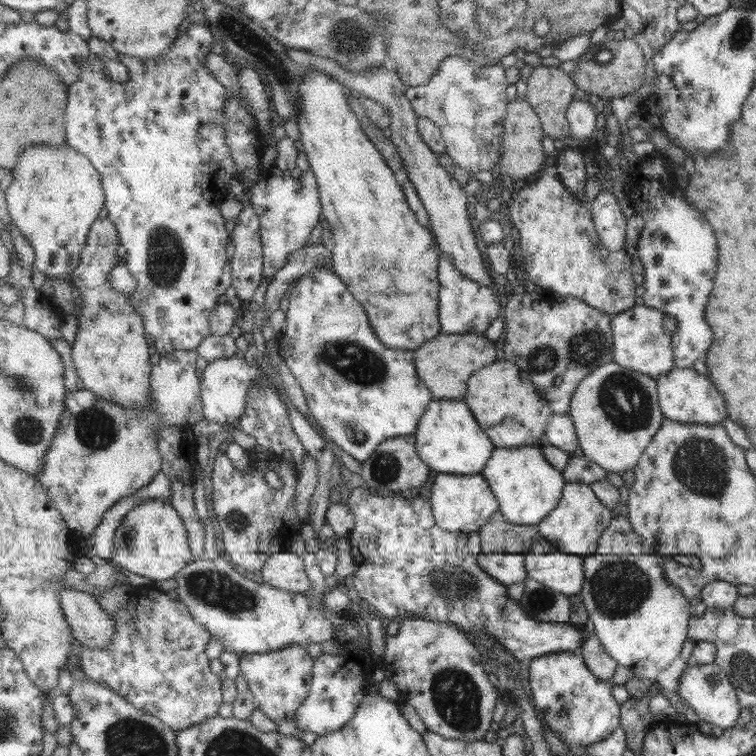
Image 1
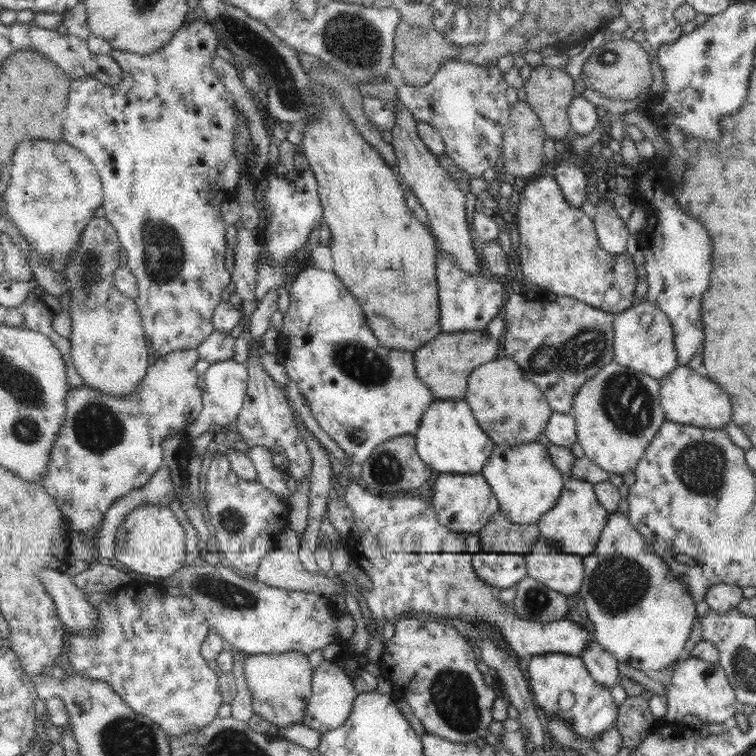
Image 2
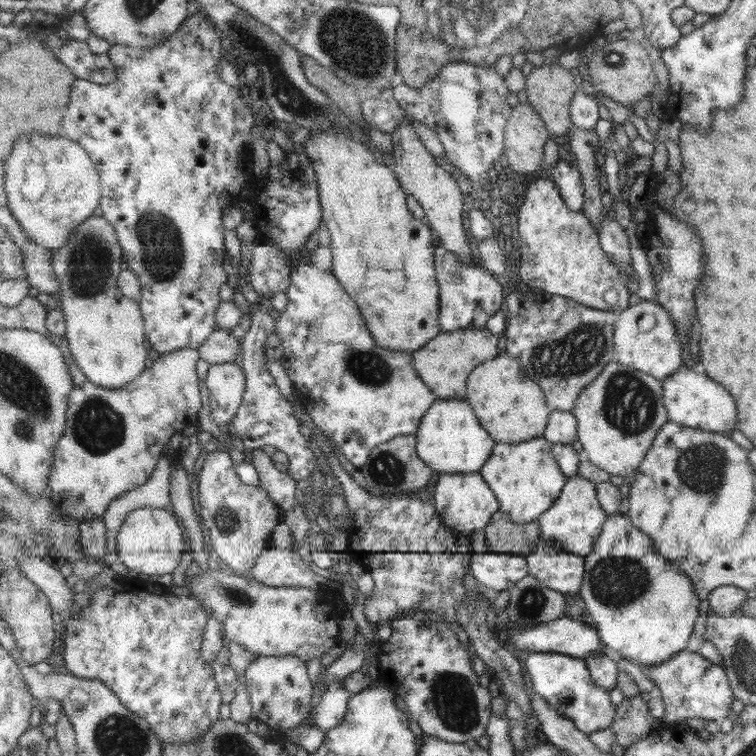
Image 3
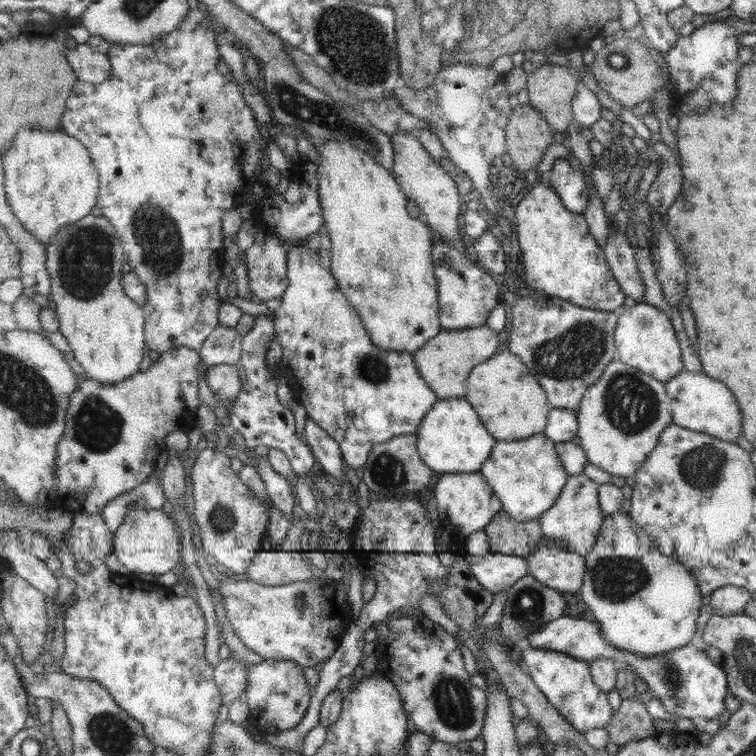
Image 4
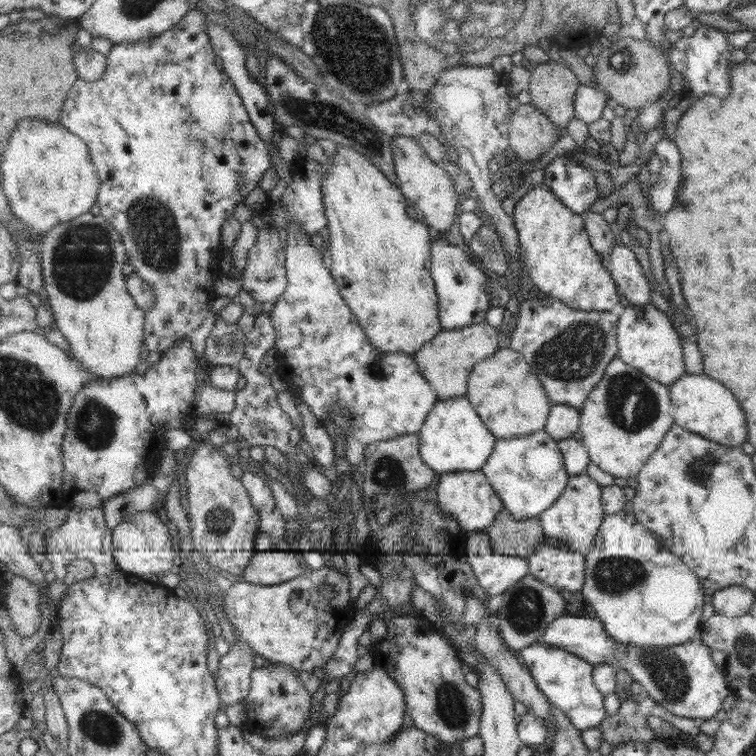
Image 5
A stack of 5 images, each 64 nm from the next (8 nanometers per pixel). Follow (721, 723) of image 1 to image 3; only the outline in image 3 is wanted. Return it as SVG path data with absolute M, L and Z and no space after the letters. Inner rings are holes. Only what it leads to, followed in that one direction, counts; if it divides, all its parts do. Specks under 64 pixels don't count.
M677 652L675 656L657 666L643 666L647 678L655 684L655 694L661 697L664 706L663 721L669 726L679 725L685 719L720 721L731 717L729 705L733 700L723 667L711 664L697 652Z

